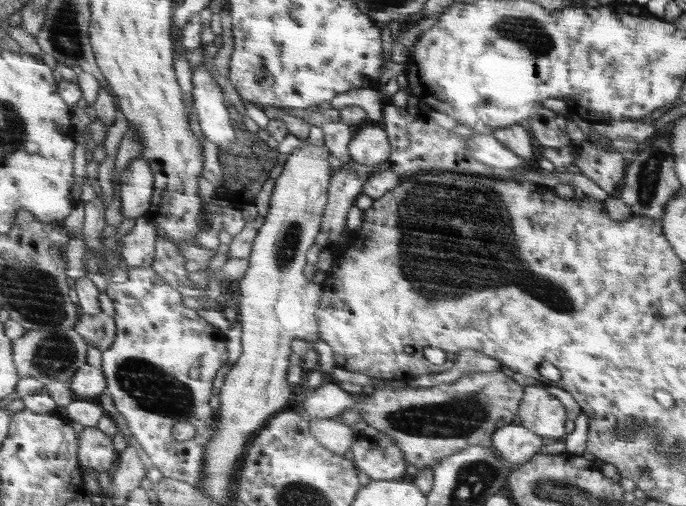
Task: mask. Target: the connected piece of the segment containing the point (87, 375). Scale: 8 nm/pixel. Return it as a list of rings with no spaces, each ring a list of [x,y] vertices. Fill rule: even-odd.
[[[88,364],[78,370],[69,385],[75,398],[99,402],[100,397],[109,389],[109,380],[103,368]]]

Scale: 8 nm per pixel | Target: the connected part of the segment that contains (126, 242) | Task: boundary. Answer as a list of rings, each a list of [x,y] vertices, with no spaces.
[[[147,215],[136,220],[132,231],[121,238],[121,251],[128,269],[131,267],[152,267],[157,256],[158,230]]]

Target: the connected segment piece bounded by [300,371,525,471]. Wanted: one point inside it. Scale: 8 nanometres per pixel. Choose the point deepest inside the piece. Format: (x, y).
(427, 424)

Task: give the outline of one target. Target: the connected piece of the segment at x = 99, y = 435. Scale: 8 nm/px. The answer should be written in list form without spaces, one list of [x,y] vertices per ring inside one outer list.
[[[88,426],[79,436],[79,452],[80,452],[80,467],[83,470],[96,470],[98,474],[108,472],[110,468],[114,468],[116,460],[121,458],[120,452],[114,446],[114,438],[108,436],[106,432],[102,432],[96,426]]]

